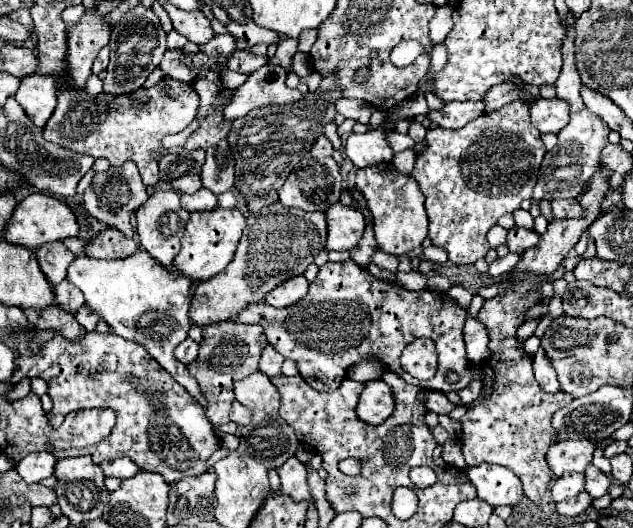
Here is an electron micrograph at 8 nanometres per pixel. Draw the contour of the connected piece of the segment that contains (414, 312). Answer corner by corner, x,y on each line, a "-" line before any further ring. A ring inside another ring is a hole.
326,262
316,280
310,284
308,294
288,306
272,308
270,304
250,304
234,322
260,324
268,342
284,356
298,364
300,376
320,392
334,392
346,378
348,370
362,362
364,358
376,358
386,370
396,372
408,384
416,384
424,390
438,392
458,392
466,388
472,380
482,380
484,372
474,370
466,358
462,326
466,320
466,310
460,308
444,292
418,290
410,292
396,282
386,282
374,278
366,268
344,262
-
414,336
426,336
436,344
438,352
438,372
432,380
416,380
400,368
400,352
414,340
-
448,372
458,374
458,382
450,384
444,380

